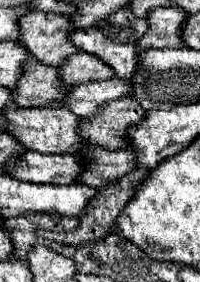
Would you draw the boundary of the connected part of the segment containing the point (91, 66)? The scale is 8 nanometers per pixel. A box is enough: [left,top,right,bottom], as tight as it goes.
[58,52,116,86]

